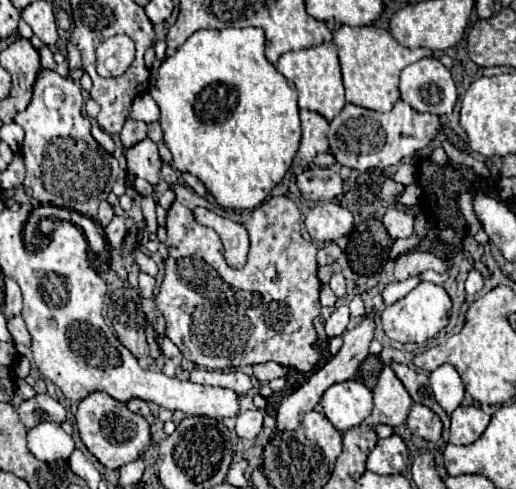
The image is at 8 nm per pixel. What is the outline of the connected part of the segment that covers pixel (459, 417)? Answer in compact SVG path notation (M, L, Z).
M460 406L452 412L452 428L450 442L452 444L474 444L486 426L490 424L491 416L482 412L478 406Z

